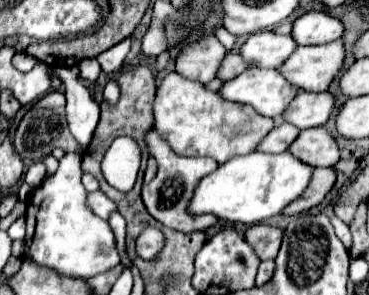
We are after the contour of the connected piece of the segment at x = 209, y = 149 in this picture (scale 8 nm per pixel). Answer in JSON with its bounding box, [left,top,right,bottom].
[153,71,275,165]

